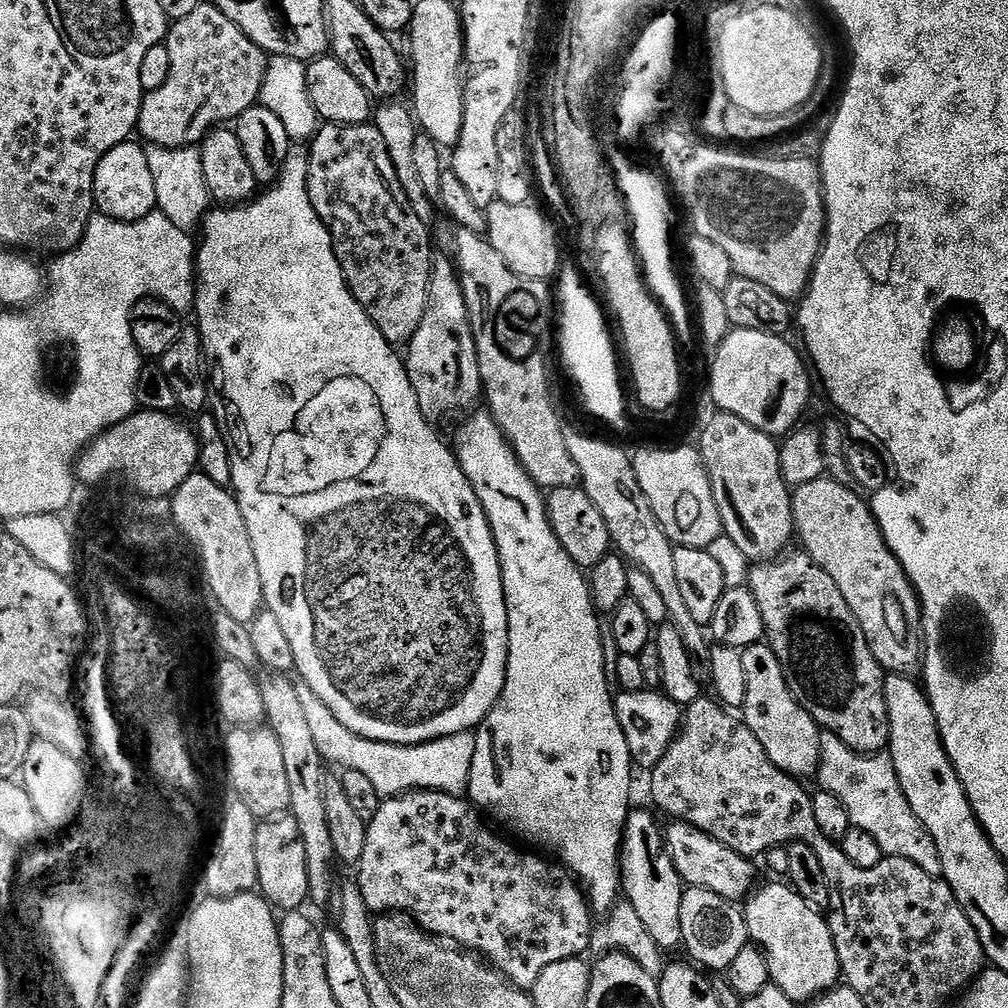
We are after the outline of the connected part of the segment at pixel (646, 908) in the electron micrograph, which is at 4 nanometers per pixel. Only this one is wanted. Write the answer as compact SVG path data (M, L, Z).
M632 810L628 813L624 843L620 846L620 875L623 895L646 925L650 938L665 950L679 949L682 944L682 894L686 885L668 853L662 824L648 812Z

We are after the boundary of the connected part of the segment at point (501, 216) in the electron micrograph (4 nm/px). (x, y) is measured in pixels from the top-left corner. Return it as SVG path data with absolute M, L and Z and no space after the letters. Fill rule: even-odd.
M496 199L486 209L486 239L492 243L494 250L498 250L498 254L502 254L502 262L506 262L506 266L514 275L520 277L521 281L543 280L548 282L551 281L551 276L553 279L562 267L560 240L556 237L555 226L538 209L532 207L531 203L522 206L510 206L510 202Z

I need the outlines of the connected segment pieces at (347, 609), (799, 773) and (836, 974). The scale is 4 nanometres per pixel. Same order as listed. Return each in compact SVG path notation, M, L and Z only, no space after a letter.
M293 143L288 152L286 162L280 168L280 177L271 186L265 187L251 202L239 206L220 206L209 211L202 221L204 237L198 240L196 250L196 306L194 315L195 323L200 330L200 346L205 361L213 364L212 376L210 375L210 412L220 423L224 431L224 437L230 450L230 466L232 467L231 491L236 497L238 506L242 510L242 518L246 518L246 530L250 534L250 542L254 546L254 558L258 558L258 574L262 574L262 586L264 587L264 603L267 611L278 614L278 623L282 626L290 647L294 650L295 671L300 672L300 680L322 702L330 709L330 714L346 726L346 730L354 730L362 738L370 738L378 742L390 742L391 744L425 744L438 738L446 738L450 734L459 732L471 732L479 728L488 715L492 713L493 706L498 702L502 694L506 678L506 666L508 665L508 611L504 601L504 583L502 582L502 570L496 543L492 537L492 531L488 525L486 514L482 510L482 502L478 494L470 486L462 466L456 461L455 451L444 445L444 440L435 432L433 425L422 414L422 406L418 406L418 394L414 394L414 386L408 377L405 361L402 359L395 347L388 343L387 338L369 320L366 310L354 298L354 294L348 289L346 278L342 274L342 266L334 254L334 246L322 218L314 210L308 193L308 153L309 149L303 143Z
M767 642L752 644L742 651L742 667L746 673L746 702L742 709L744 725L758 742L762 742L762 750L770 754L770 762L774 762L778 770L797 778L815 777L820 767L822 729L794 698L786 674L782 674L778 654L774 654Z
M772 883L776 884L757 887L743 905L748 939L763 952L771 983L776 984L786 998L811 1002L841 983L836 943L823 911L807 904L787 883Z

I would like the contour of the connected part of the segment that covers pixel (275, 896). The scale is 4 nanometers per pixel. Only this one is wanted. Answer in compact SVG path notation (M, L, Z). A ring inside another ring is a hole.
M285 814L256 825L254 858L258 862L259 895L263 896L273 909L292 914L304 903L309 903L310 870L306 870L306 842L302 842L302 830L291 814Z

